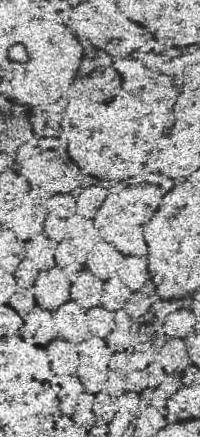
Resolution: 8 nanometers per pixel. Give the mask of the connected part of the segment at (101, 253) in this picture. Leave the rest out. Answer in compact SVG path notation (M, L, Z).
M99 240L97 246L89 252L83 270L89 270L89 274L93 274L101 282L107 282L111 276L115 276L115 266L119 258L121 252L113 244Z

